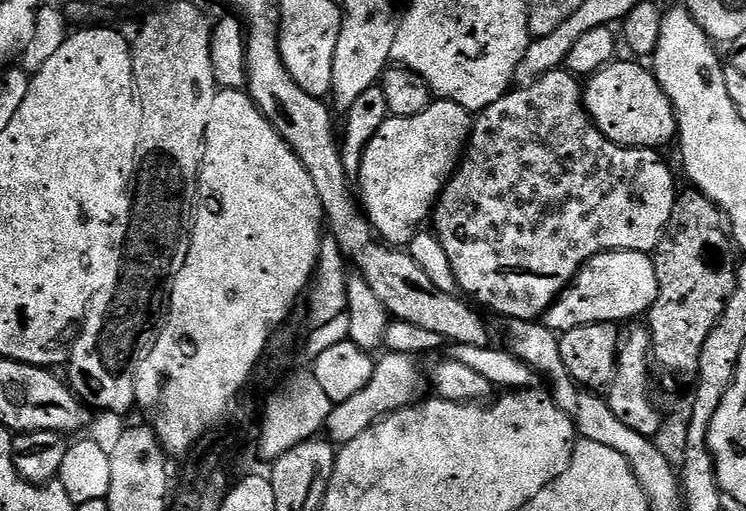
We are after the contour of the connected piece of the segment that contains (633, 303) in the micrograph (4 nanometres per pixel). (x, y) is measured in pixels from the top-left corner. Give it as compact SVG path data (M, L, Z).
M603 252L586 261L571 284L548 307L548 311L542 317L542 322L551 332L557 334L563 334L587 324L616 324L621 322L620 320L632 320L635 316L643 317L651 310L654 302L659 297L660 286L658 284L656 261L649 253Z

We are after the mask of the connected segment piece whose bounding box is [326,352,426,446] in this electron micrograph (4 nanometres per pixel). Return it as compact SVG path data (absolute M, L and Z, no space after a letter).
M388 352L384 357L379 357L370 382L366 382L366 386L362 386L354 398L346 398L346 402L333 407L326 425L327 439L336 446L349 444L358 438L358 434L366 434L366 430L373 428L385 416L417 403L421 399L420 387L425 387L426 380L422 368L420 372L416 362L418 360L415 355L406 353Z

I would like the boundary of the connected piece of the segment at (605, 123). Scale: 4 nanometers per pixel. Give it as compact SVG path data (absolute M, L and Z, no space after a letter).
M632 58L627 59L617 59L587 77L582 88L584 108L600 133L610 138L610 142L624 148L659 149L660 144L677 135L676 112L655 75L647 67L644 69L640 65L643 63Z

